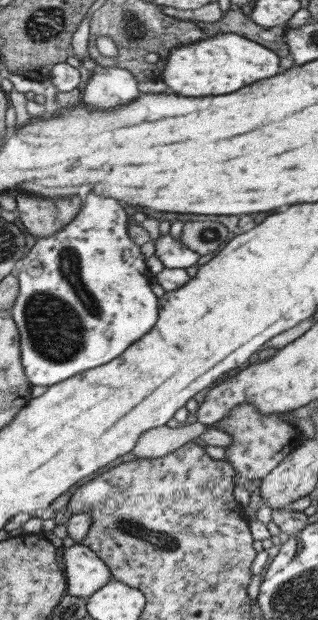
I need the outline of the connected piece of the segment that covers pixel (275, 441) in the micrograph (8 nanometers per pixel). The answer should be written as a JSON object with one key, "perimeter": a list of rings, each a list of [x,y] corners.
{"perimeter":[[[240,403],[231,408],[229,415],[216,422],[216,429],[230,435],[230,444],[224,447],[227,460],[240,479],[261,479],[265,477],[288,453],[300,445],[298,428],[281,420],[281,414],[261,415],[250,403]]]}

